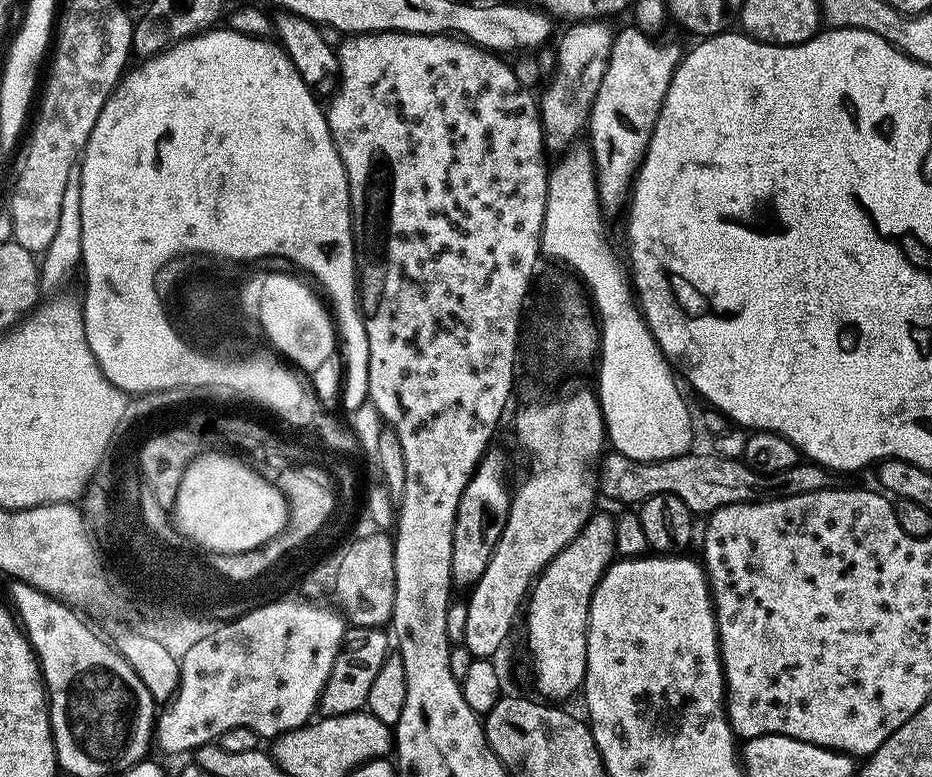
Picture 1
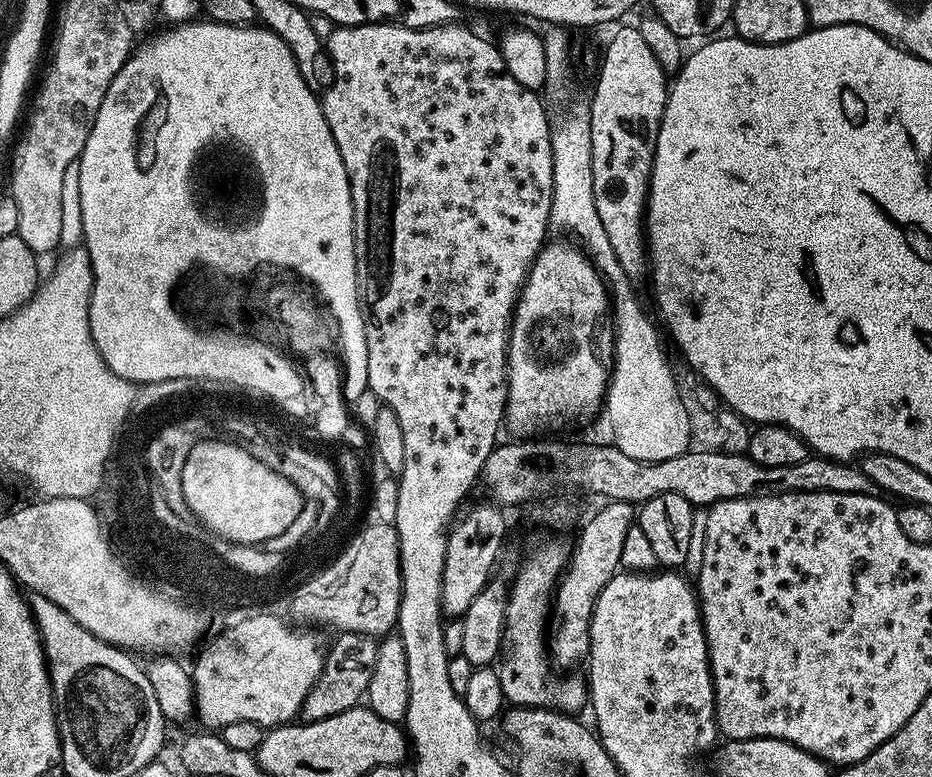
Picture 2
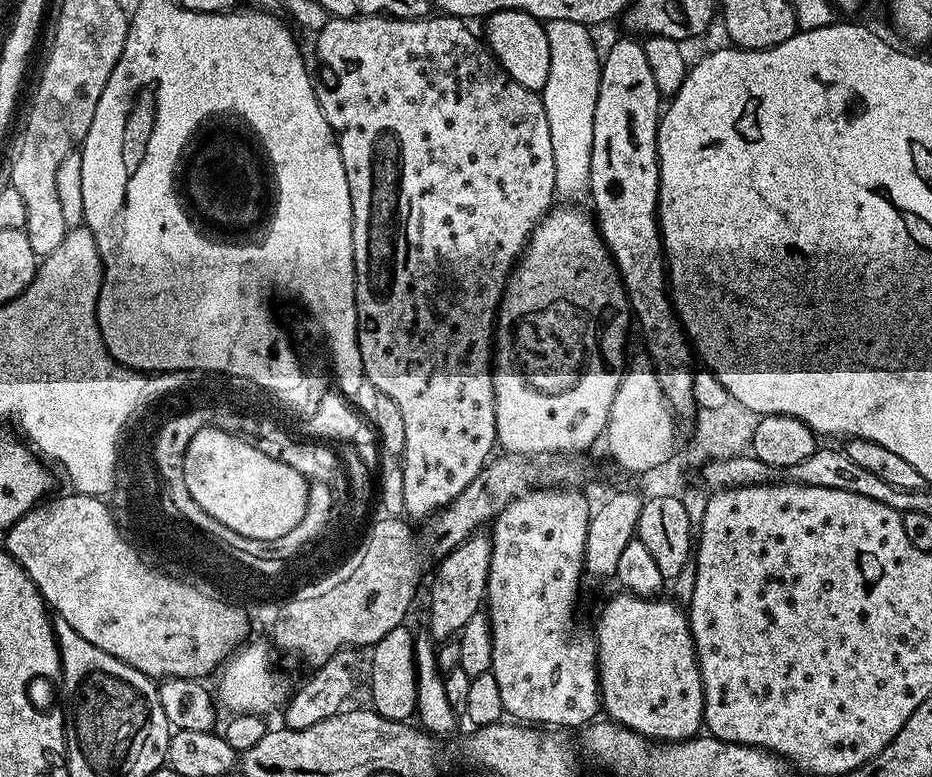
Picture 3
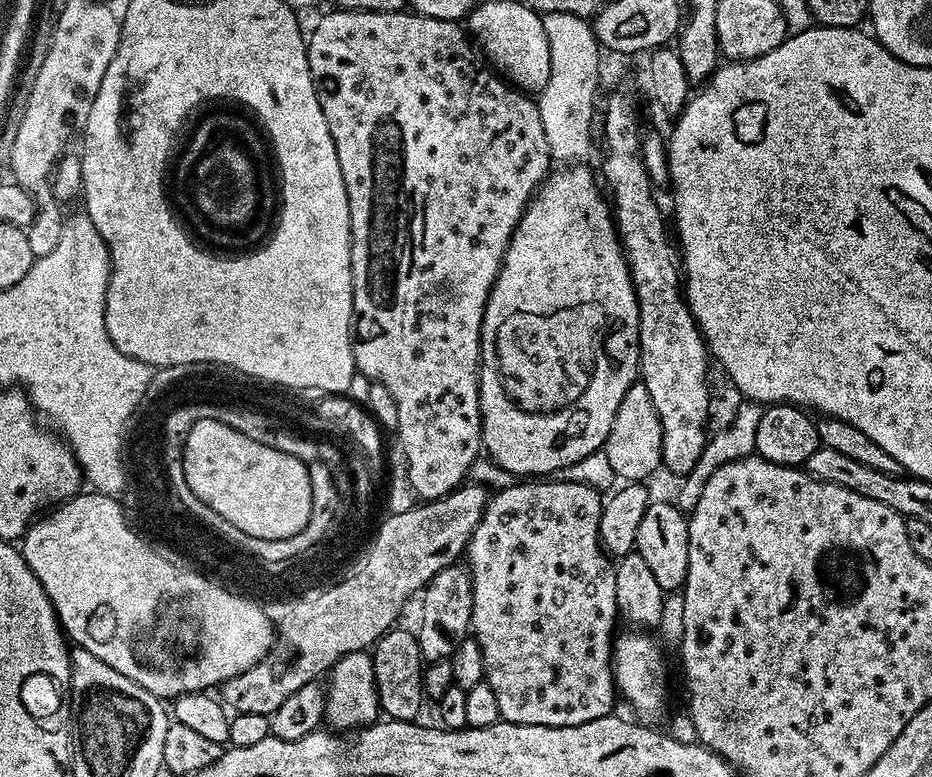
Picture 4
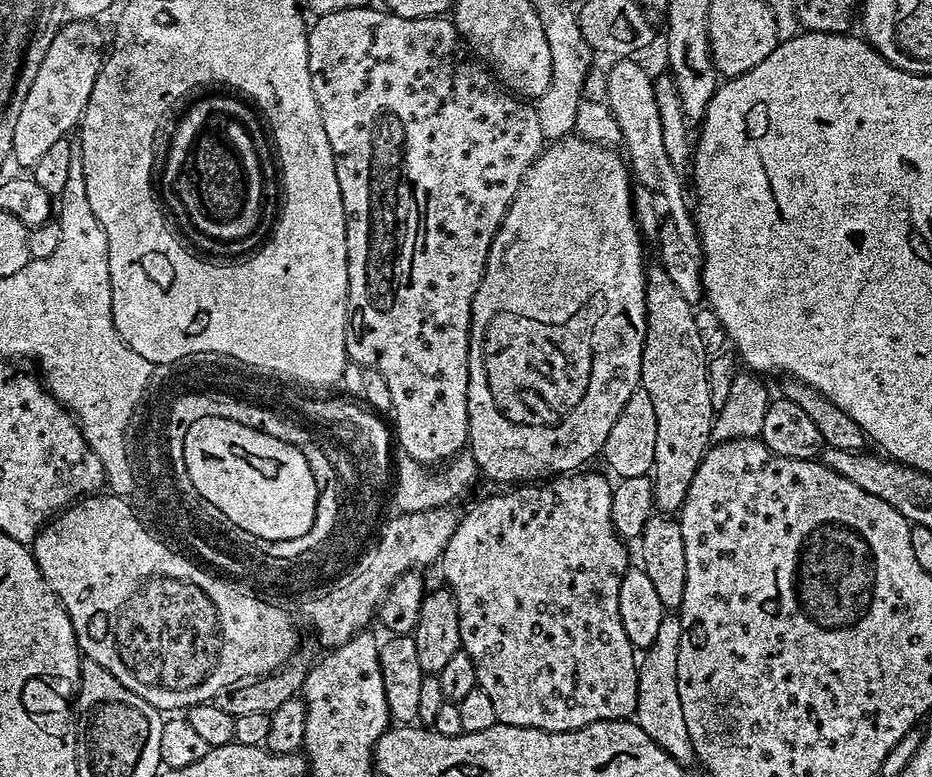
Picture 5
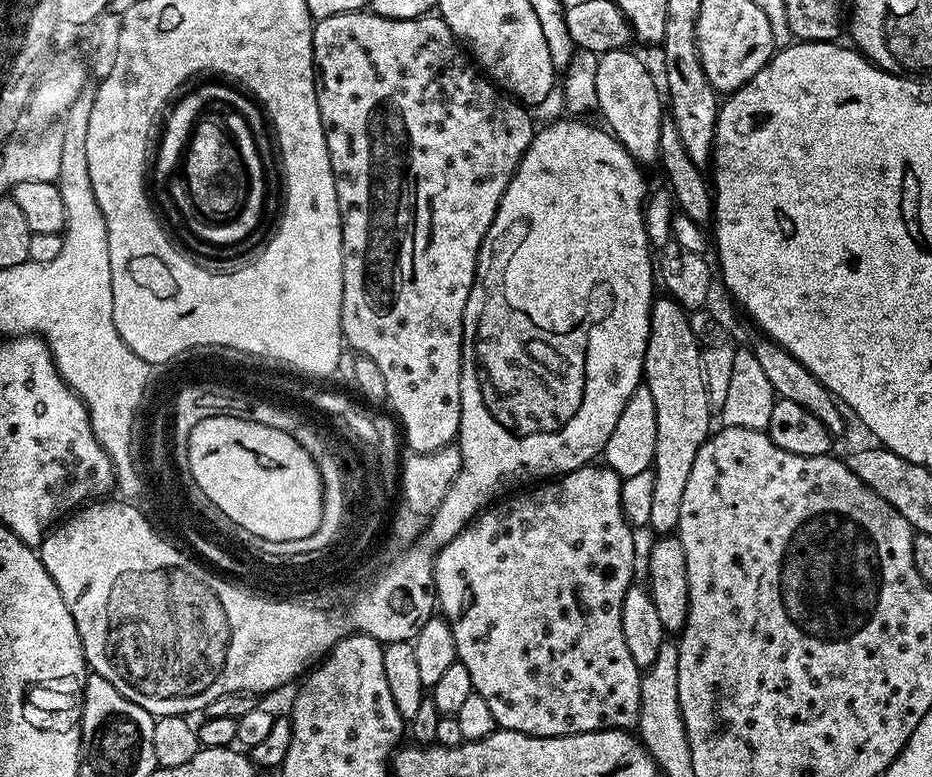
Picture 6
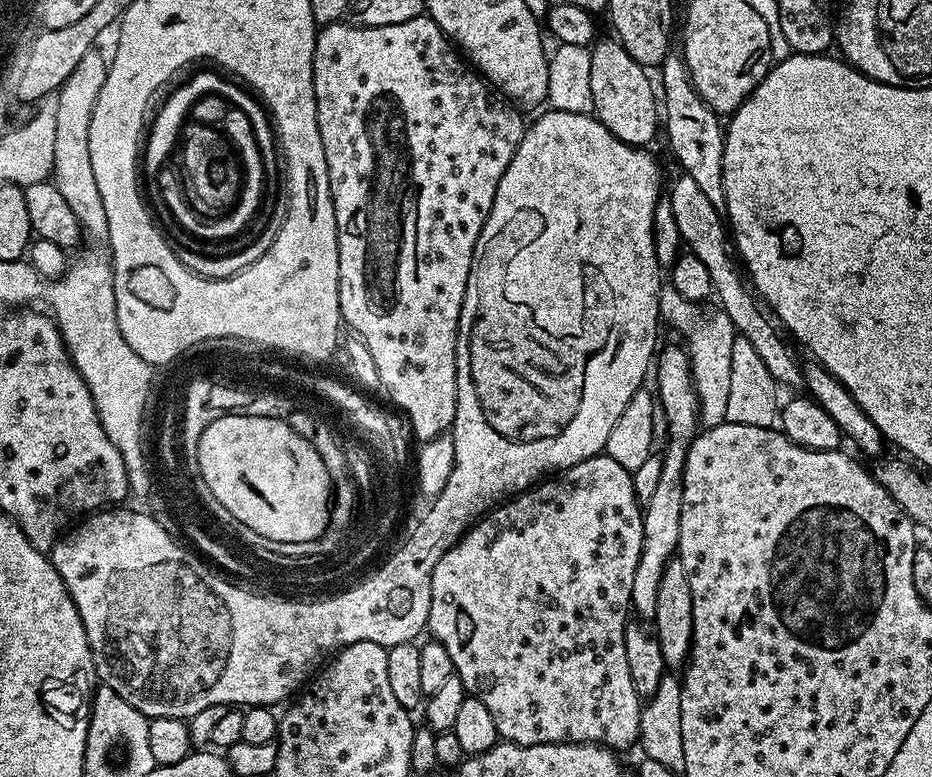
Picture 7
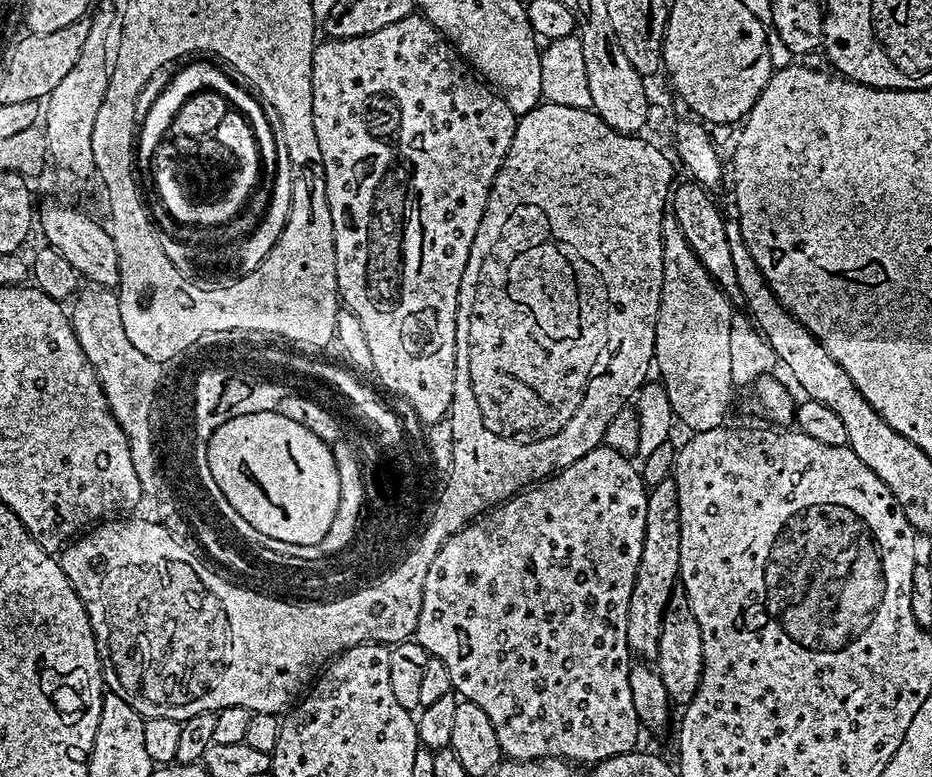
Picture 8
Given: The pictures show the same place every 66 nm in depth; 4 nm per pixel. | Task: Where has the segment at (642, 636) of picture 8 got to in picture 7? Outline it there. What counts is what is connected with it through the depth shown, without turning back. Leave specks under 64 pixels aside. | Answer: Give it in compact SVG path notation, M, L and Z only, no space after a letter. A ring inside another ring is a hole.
M679 343L668 344L659 349L654 360L654 376L656 372L655 395L658 406L665 412L667 424L666 439L668 445L660 456L662 474L658 477L658 486L654 495L646 501L642 508L642 554L638 558L638 570L634 570L634 590L631 607L644 622L655 621L658 594L662 586L664 571L668 561L677 555L680 546L680 527L682 526L682 494L684 493L684 467L686 454L692 445L693 438L698 435L700 424L700 404L696 391L692 386L692 371L688 361L688 353Z

